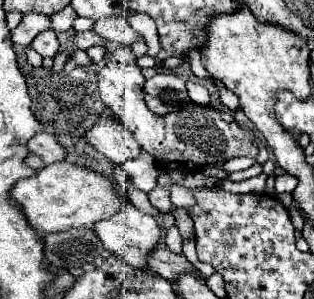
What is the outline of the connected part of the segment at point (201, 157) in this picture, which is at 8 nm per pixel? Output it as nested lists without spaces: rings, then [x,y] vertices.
[[[119,45],[113,53],[107,65],[103,67],[99,75],[99,95],[109,107],[117,119],[127,127],[127,131],[135,137],[135,141],[141,145],[143,151],[147,151],[159,165],[169,167],[171,171],[197,171],[209,163],[221,165],[235,157],[247,155],[257,157],[257,135],[245,127],[239,127],[235,121],[227,123],[221,119],[219,111],[211,105],[187,105],[187,109],[173,111],[167,115],[155,115],[147,109],[143,101],[143,83],[145,77],[141,69],[135,65],[135,55],[131,47]]]

